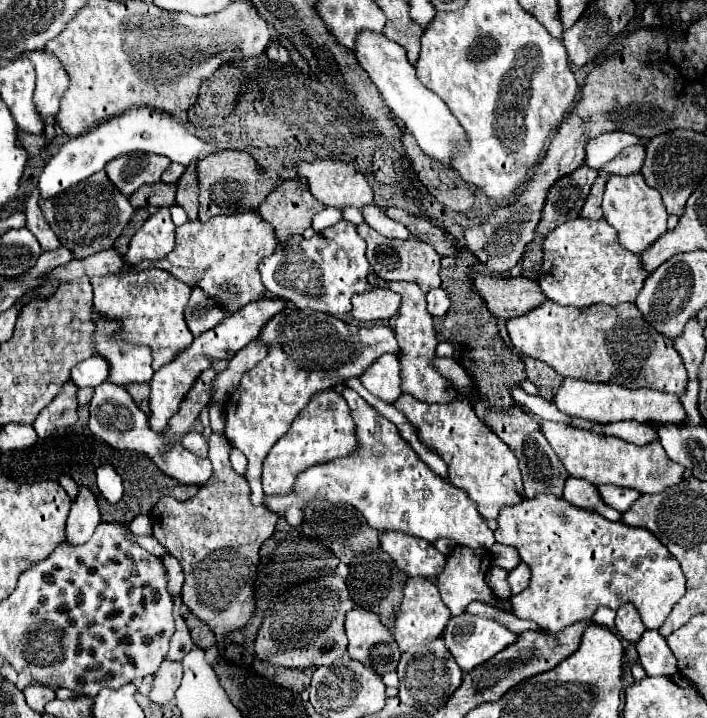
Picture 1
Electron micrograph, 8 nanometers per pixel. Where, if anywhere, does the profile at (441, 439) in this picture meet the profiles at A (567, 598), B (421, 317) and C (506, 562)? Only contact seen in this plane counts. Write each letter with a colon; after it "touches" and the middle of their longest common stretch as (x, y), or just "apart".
A: touches (509, 505)
B: touches (428, 402)
C: apart

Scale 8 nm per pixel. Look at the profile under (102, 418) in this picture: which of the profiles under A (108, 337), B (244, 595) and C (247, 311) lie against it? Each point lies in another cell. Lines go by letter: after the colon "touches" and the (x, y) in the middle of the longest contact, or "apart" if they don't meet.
A: touches (115, 383)
B: touches (212, 472)
C: touches (152, 429)

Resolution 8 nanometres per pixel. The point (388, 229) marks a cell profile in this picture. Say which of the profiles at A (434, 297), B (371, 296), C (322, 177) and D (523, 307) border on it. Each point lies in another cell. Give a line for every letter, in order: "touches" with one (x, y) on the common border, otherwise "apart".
A: apart
B: apart
C: touches (367, 205)
D: apart

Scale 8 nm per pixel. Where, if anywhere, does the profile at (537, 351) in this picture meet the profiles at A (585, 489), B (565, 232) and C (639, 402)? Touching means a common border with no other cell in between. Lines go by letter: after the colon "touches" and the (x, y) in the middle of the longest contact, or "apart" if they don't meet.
A: apart
B: touches (588, 305)
C: touches (622, 385)

